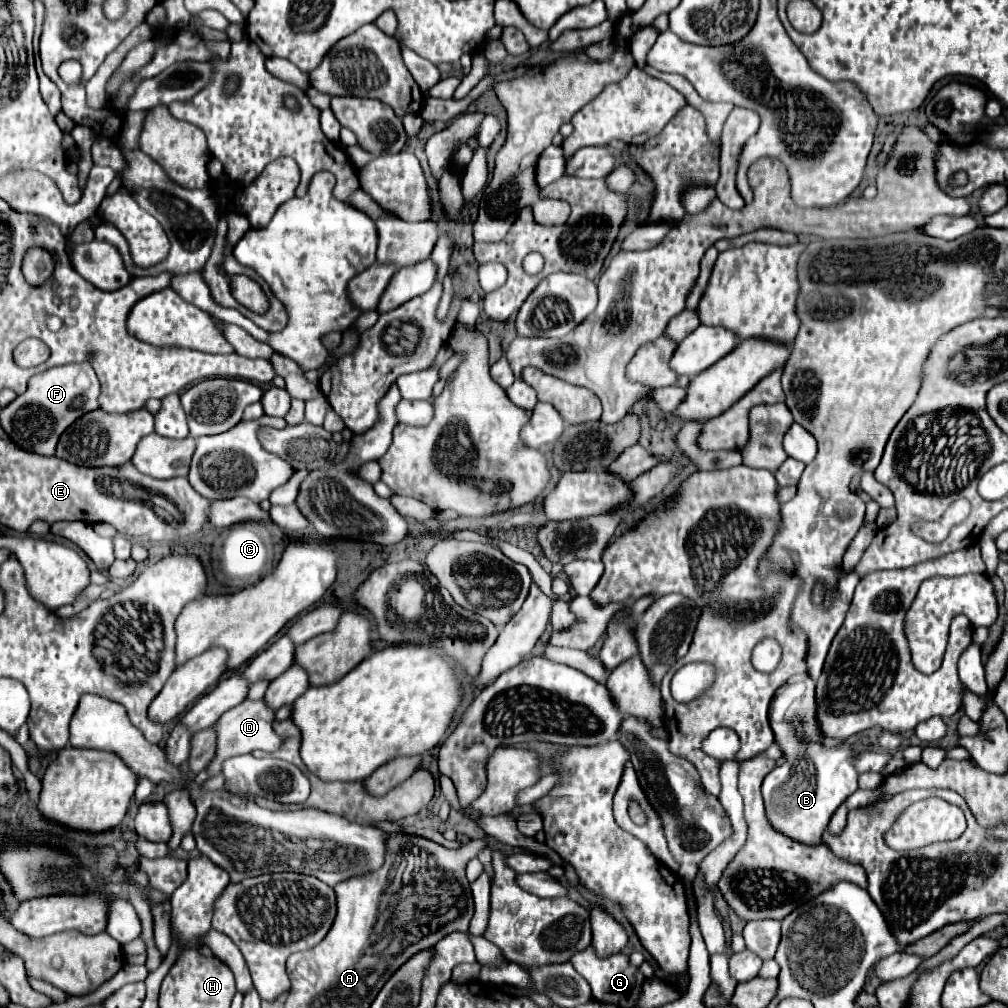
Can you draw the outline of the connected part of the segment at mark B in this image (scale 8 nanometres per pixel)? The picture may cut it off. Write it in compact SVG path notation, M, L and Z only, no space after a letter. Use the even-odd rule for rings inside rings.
M796 675L778 689L770 703L770 723L776 743L786 763L768 773L762 783L762 797L770 823L784 835L806 845L820 843L832 813L858 789L858 771L854 759L858 753L872 751L874 745L840 745L826 747L820 739L814 703L816 681L808 675Z

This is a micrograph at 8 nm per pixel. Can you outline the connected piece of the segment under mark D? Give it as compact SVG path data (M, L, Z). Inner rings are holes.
M246 699L242 701L242 705L236 705L234 709L226 711L216 727L218 727L218 749L216 749L216 757L212 759L210 767L208 767L208 773L210 777L218 775L220 773L220 767L222 767L222 761L226 761L228 757L234 757L234 755L242 755L242 753L252 753L256 749L262 749L266 753L274 753L282 747L284 743L284 737L278 735L274 729L272 729L272 721L274 721L274 715L276 711L272 711L268 705L266 705L266 699L258 699L258 701L252 701L252 699Z

